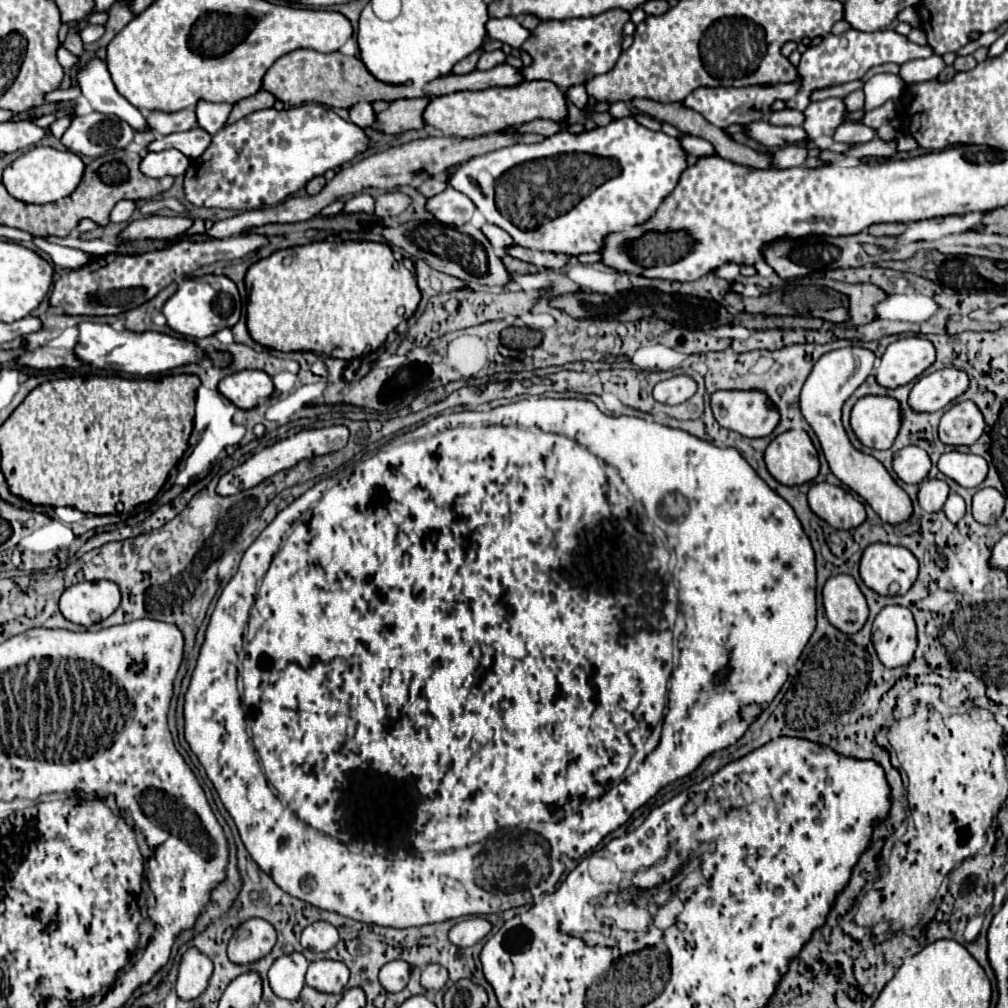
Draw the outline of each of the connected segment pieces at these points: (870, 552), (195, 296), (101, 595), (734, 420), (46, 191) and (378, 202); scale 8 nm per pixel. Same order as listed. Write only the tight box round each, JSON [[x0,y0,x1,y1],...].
[[859,542,917,596],[163,274,241,338],[61,582,121,628],[711,390,779,438],[3,146,85,204],[375,192,409,218]]

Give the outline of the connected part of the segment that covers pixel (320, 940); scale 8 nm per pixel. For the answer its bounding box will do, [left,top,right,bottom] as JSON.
[301,922,339,952]

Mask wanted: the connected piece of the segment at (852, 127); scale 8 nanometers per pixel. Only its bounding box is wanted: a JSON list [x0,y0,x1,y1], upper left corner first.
[833,122,875,144]

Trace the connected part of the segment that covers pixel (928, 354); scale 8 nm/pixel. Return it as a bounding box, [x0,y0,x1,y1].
[875,336,935,388]

